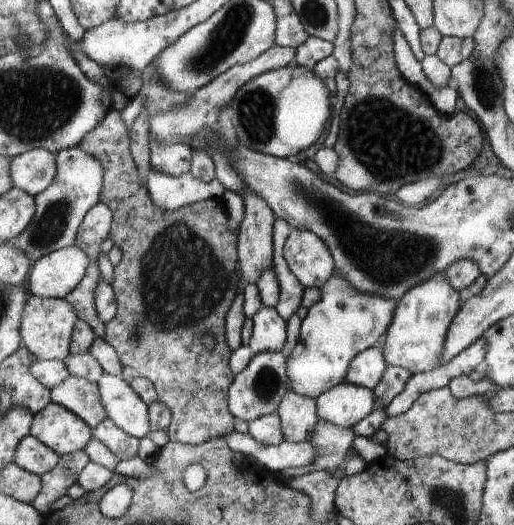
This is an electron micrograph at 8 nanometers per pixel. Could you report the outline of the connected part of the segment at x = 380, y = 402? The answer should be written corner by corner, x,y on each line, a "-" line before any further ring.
387,365
382,378
380,378
380,382
371,390
374,401
374,408
372,410
384,410
394,396
402,392
404,384
406,384
410,375
403,368

